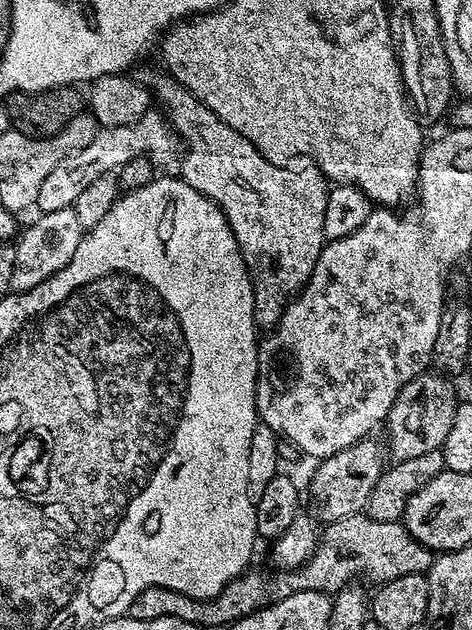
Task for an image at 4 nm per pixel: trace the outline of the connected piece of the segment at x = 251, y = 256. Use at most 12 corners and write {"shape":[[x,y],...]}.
{"shape":[[166,70],[147,79],[274,328],[328,242],[327,176],[270,163]]}

